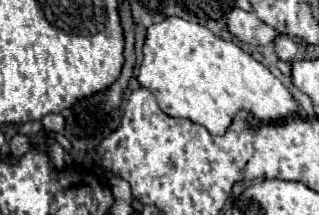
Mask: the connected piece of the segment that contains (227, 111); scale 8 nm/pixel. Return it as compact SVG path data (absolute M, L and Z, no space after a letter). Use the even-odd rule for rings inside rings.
M168 17L158 25L148 27L146 43L144 43L144 61L140 67L138 81L142 87L154 93L160 109L170 117L184 117L202 127L206 127L212 135L224 135L234 121L238 111L250 111L254 119L260 121L282 121L290 115L298 113L298 101L292 93L276 79L268 67L258 63L252 55L244 53L236 43L216 37L210 29L184 21L180 17Z

